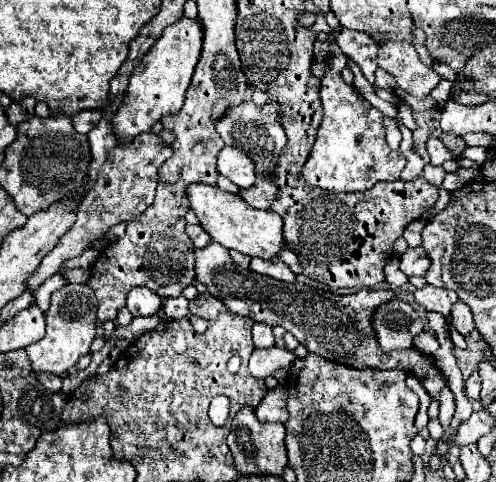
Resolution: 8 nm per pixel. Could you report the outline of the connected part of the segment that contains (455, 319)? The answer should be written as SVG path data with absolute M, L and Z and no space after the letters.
M456 302L452 308L452 326L462 334L468 336L474 330L474 320L472 320L472 312L464 302Z

